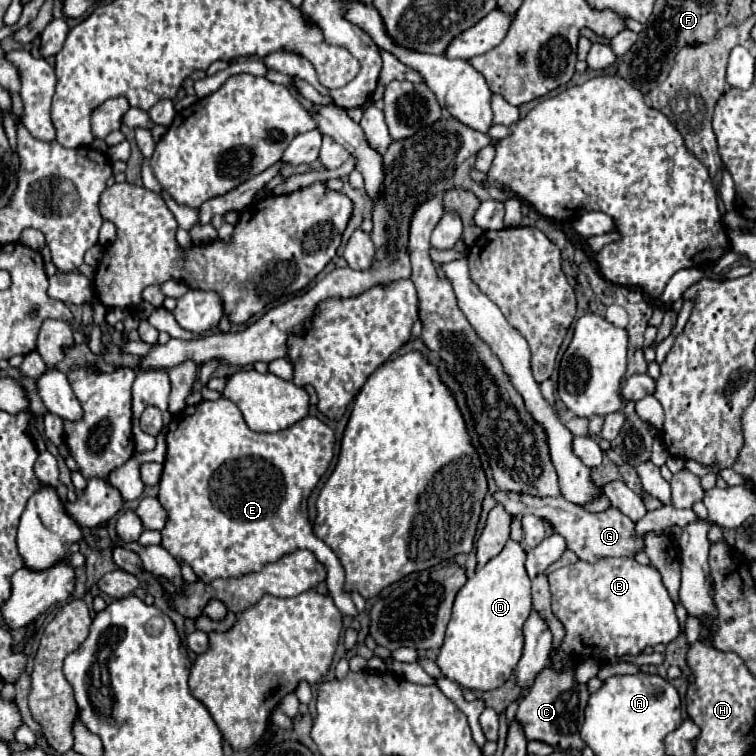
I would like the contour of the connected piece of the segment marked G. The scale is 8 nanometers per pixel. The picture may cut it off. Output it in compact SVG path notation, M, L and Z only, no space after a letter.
M496 491L494 499L504 505L510 515L536 515L552 523L556 533L560 533L568 549L578 555L578 559L596 563L602 557L634 557L638 551L644 551L644 535L636 535L632 521L622 515L616 507L608 507L602 513L590 513L582 505L566 501L562 495L558 497L534 497L514 491Z

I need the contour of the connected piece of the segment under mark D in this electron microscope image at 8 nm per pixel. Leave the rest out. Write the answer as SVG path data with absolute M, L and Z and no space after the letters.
M510 539L502 553L478 569L456 595L446 641L436 663L448 679L466 689L492 691L502 687L520 659L524 645L520 631L532 611L530 577L524 569L524 561L526 553L522 545Z

